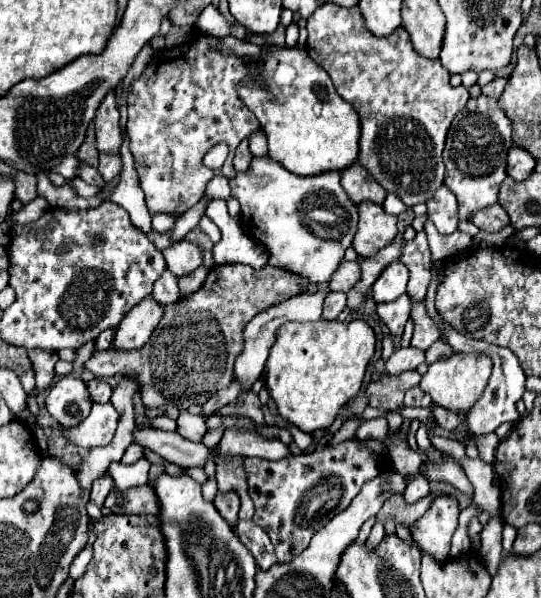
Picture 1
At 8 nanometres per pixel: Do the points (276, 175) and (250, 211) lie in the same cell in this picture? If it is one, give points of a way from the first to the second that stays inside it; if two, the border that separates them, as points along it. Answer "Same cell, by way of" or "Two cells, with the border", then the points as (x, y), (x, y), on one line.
Same cell, by way of (264, 193)

